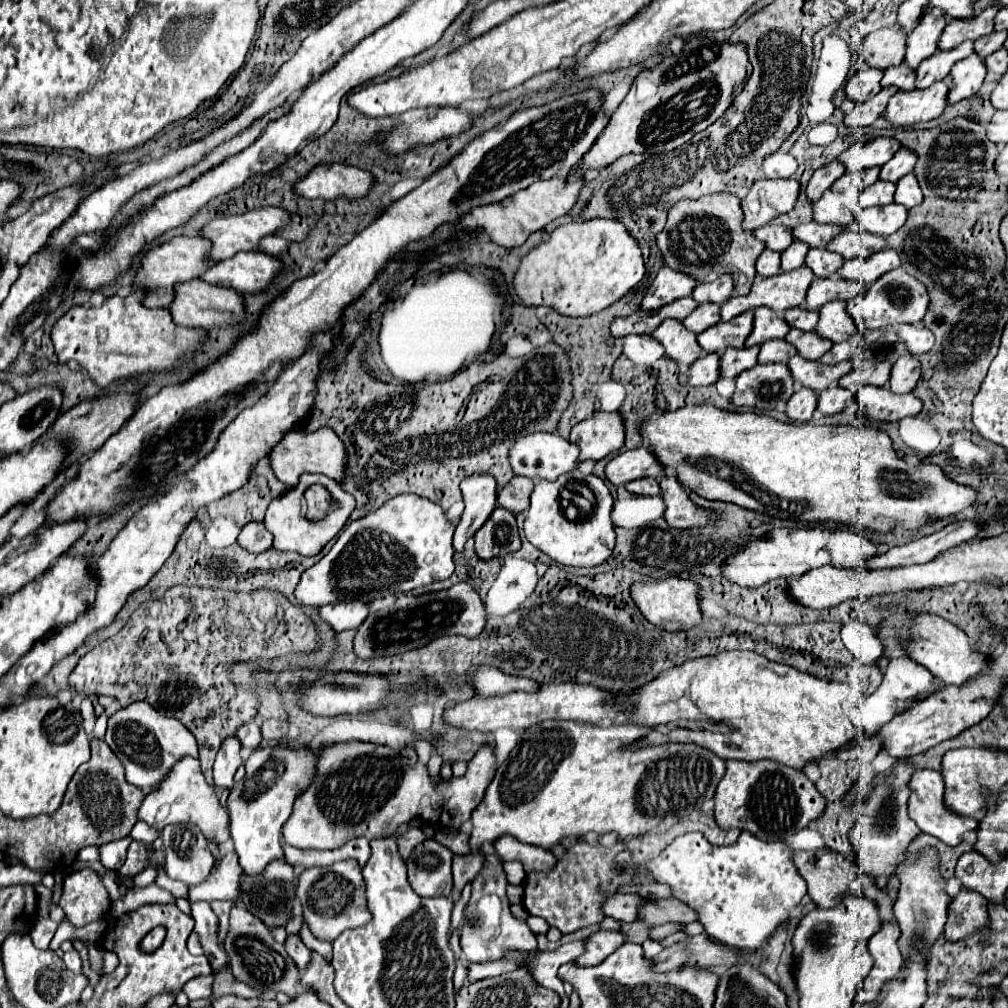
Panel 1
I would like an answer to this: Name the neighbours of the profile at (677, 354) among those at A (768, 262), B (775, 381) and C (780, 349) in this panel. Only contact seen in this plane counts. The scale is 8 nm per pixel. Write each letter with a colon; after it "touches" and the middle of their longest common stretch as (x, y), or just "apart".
A: apart
B: apart
C: apart

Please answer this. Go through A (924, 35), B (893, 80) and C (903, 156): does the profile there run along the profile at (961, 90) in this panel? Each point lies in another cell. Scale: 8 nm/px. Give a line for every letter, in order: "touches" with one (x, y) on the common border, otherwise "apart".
A: apart
B: apart
C: apart

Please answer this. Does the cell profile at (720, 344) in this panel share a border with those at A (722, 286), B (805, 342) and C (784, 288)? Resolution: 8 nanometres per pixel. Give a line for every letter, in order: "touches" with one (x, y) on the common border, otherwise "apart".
A: apart
B: apart
C: touches (736, 316)

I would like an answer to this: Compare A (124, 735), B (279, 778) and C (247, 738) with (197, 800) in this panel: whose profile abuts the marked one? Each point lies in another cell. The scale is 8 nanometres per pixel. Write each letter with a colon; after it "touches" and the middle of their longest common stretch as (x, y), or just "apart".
A: touches (170, 770)
B: touches (229, 822)
C: apart

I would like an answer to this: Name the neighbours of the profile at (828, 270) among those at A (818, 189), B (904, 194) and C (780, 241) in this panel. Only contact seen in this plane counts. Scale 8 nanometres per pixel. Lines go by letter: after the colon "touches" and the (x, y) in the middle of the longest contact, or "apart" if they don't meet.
A: apart
B: apart
C: apart

